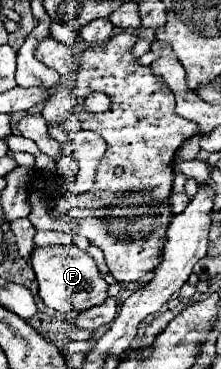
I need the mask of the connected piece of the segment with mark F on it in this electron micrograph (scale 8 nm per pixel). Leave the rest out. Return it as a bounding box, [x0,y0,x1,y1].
[30,244,108,312]

